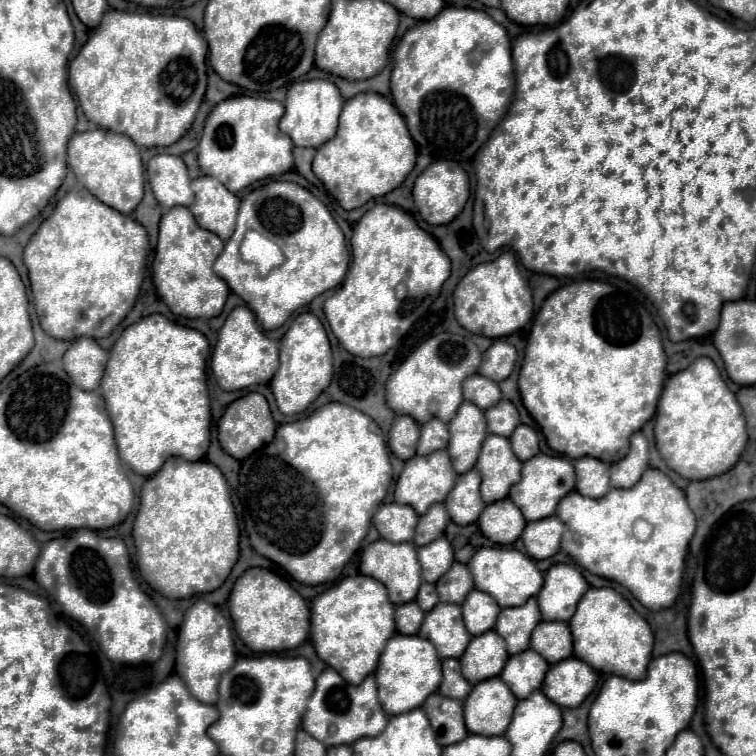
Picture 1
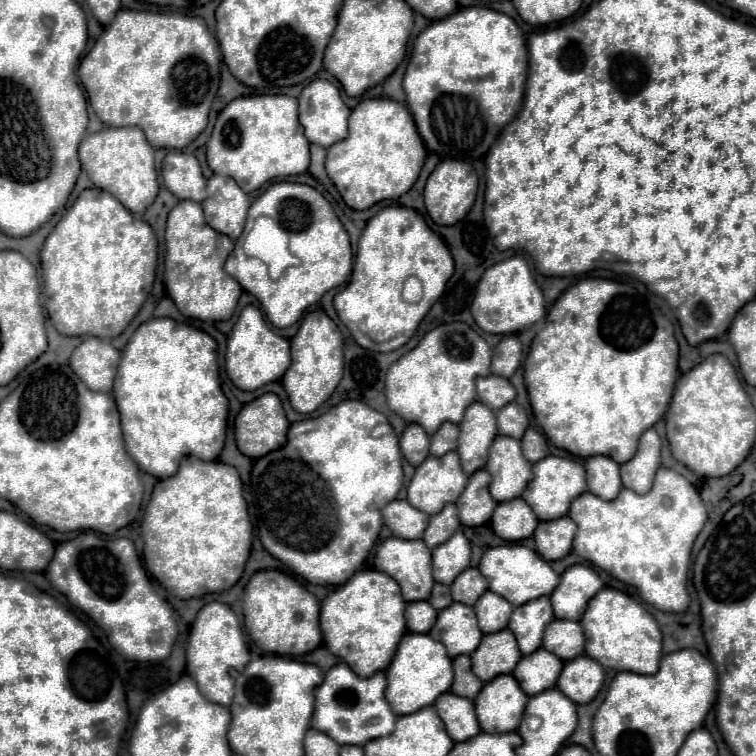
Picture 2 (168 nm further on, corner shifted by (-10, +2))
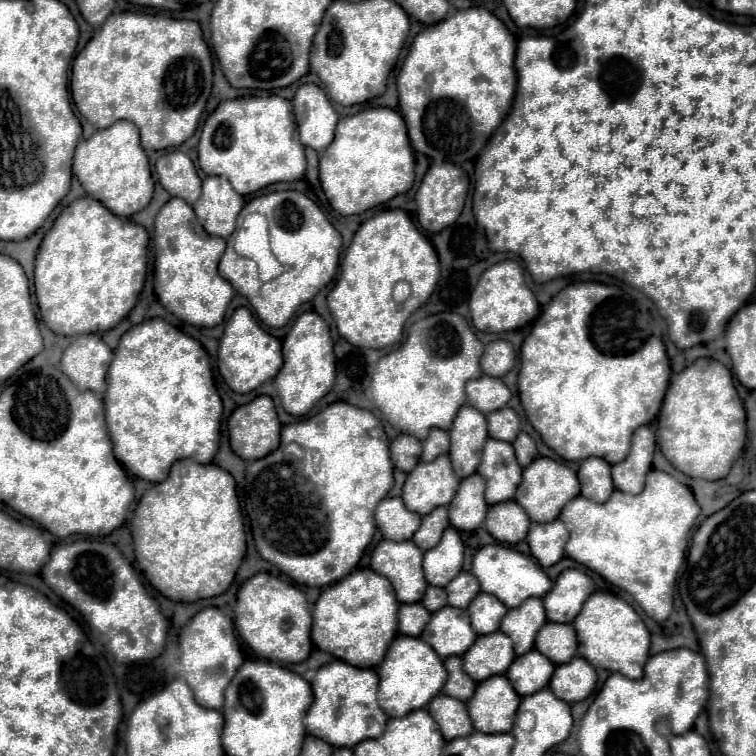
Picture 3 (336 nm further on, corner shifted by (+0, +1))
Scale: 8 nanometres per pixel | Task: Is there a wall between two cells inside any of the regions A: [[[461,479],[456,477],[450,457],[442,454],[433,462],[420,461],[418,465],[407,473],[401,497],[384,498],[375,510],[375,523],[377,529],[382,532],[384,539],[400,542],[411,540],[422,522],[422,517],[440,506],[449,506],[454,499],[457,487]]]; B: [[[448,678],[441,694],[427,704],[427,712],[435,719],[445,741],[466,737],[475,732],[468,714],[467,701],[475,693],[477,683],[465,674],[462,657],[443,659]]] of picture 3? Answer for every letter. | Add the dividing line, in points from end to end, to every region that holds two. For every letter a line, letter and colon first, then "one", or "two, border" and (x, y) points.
A: two, border (401, 496), (403, 503), (421, 517)
B: two, border (441, 693), (458, 697), (466, 703)

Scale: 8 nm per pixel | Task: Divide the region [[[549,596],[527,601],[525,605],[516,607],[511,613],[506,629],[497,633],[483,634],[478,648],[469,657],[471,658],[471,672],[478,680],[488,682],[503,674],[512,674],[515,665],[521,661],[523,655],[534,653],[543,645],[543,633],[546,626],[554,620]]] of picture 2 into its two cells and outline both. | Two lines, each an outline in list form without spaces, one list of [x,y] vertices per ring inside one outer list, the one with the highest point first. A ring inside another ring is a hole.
[[[549,596],[527,601],[513,610],[507,628],[516,637],[523,655],[534,653],[542,647],[543,633],[554,618]]]
[[[506,628],[497,633],[483,634],[478,648],[469,657],[471,658],[471,672],[478,677],[478,680],[488,682],[503,674],[512,674],[523,654],[518,648],[516,637]]]

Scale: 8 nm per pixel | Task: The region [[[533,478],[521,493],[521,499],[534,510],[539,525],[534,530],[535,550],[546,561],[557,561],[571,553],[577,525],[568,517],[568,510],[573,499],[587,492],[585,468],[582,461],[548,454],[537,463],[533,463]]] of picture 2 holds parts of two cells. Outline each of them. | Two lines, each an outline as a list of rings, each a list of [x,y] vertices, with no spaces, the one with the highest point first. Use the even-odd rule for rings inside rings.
[[[548,454],[537,463],[533,463],[532,469],[533,478],[521,493],[521,499],[530,505],[539,521],[566,516],[573,499],[587,492],[585,468],[578,459]]]
[[[568,514],[559,519],[539,521],[534,530],[535,550],[546,561],[557,561],[571,553],[577,525],[570,520]]]

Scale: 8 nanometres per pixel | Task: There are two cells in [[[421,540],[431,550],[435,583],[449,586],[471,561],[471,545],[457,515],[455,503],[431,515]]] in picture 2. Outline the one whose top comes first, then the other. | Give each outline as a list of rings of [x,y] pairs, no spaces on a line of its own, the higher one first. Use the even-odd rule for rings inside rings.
[[[449,503],[439,513],[430,516],[421,540],[431,550],[437,548],[438,545],[445,544],[446,540],[453,536],[453,533],[461,529],[463,527],[457,515],[457,506],[455,503]]]
[[[464,529],[453,533],[445,544],[431,549],[431,556],[434,582],[449,586],[471,561],[471,545]]]

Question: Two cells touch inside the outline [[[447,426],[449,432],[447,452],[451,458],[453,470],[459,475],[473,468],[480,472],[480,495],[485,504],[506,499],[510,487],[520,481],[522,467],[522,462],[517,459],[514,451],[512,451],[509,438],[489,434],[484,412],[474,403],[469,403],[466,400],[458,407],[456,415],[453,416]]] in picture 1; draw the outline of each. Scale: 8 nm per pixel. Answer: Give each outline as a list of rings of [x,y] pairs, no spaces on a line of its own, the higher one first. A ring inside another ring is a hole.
[[[465,400],[447,426],[447,452],[453,470],[462,475],[475,468],[476,460],[479,459],[484,438],[489,434],[486,418],[480,408]]]
[[[487,434],[476,460],[475,469],[480,472],[480,495],[485,504],[506,499],[510,487],[521,478],[522,462],[512,451],[509,438]]]

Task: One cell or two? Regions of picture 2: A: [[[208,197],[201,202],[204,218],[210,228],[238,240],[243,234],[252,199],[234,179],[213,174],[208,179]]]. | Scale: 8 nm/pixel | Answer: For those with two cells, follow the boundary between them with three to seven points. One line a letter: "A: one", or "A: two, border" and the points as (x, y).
A: one

